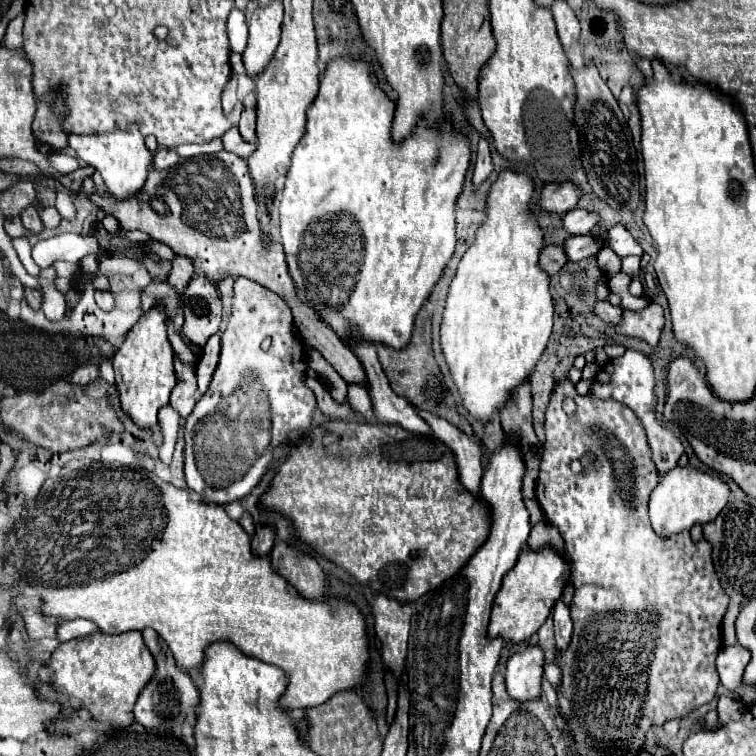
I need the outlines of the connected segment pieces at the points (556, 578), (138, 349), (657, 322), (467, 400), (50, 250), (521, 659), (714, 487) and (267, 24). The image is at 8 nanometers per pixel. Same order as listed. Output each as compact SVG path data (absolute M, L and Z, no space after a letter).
M543 547L541 551L521 551L515 567L505 575L503 587L495 597L489 623L489 639L501 637L503 641L517 645L537 633L549 617L555 601L561 597L569 573L569 565L551 547Z
M151 309L151 313L143 315L129 331L125 343L113 357L113 369L121 409L137 427L155 429L155 425L159 425L157 413L161 407L169 405L171 391L177 385L177 377L173 371L173 349L167 339L167 319L159 309Z
M652 301L641 311L623 311L621 323L613 325L617 327L617 333L637 337L651 347L657 346L661 329L663 329L663 308L660 304Z
M503 171L493 183L487 197L487 219L477 231L475 243L463 255L457 273L451 281L447 305L441 321L441 349L449 367L451 379L459 391L463 407L487 425L493 413L499 413L513 391L527 383L533 375L553 329L553 301L549 293L549 275L537 267L543 247L543 233L535 219L527 213L533 195L533 181L525 173Z
M63 233L51 239L45 239L45 241L37 241L33 245L33 259L40 269L45 269L52 266L55 259L79 263L81 257L85 257L87 253L95 253L95 251L99 251L95 237Z
M529 647L523 653L515 653L507 661L505 685L511 699L519 703L539 699L541 679L543 679L543 651L539 647Z
M691 467L669 469L659 481L659 485L651 491L649 517L653 531L663 539L669 539L679 531L691 531L691 527L695 525L705 525L713 521L719 515L719 511L727 505L727 501L729 501L729 487L719 477L713 477L711 473Z
M275 1L263 9L255 9L255 13L249 19L249 43L243 53L243 65L251 81L255 81L261 71L265 71L267 63L271 63L279 47L281 19L281 1Z

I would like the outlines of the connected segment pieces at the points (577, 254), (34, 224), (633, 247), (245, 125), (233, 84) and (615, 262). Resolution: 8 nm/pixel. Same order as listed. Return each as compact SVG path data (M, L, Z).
M579 235L579 237L569 237L563 243L563 249L569 261L581 261L585 257L597 255L597 251L603 245L605 245L605 239L595 239L593 235Z
M27 208L21 213L21 222L25 229L33 231L34 233L41 233L44 226L40 217L38 217L36 208Z
M615 225L615 227L607 229L605 235L607 235L607 245L609 245L619 257L643 255L643 249L639 247L639 243L633 239L633 235L631 235L623 225Z
M249 93L243 99L243 113L241 113L241 121L239 121L239 133L247 143L255 141L255 93Z
M229 79L229 83L225 85L225 91L223 91L223 97L221 97L225 115L229 115L235 107L235 91L237 91L237 79Z
M603 247L597 255L597 263L601 267L601 271L607 275L607 277L613 277L615 273L619 273L621 269L621 259L609 249L609 247Z

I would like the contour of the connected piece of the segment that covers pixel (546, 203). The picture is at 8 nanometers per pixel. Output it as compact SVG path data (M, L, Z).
M549 183L541 189L539 207L547 213L563 215L577 205L579 195L581 191L575 183Z

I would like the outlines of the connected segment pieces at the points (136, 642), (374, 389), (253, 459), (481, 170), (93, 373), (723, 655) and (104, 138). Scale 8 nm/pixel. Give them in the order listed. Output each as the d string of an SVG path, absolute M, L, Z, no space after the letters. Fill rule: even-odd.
M127 631L119 635L91 633L87 637L61 643L47 663L53 671L49 683L63 695L81 701L81 709L89 711L91 719L99 723L113 723L127 727L133 723L133 705L139 691L155 673L155 661L143 643L141 631Z
M357 339L351 345L351 349L365 367L365 373L369 379L369 397L373 401L377 421L399 425L417 435L435 437L429 423L419 417L417 409L407 399L403 399L403 397L395 395L395 391L391 391L391 385L387 383L387 377L379 365L375 347Z
M245 277L235 279L233 309L221 335L219 365L215 369L207 395L197 401L185 425L185 481L187 487L199 493L207 503L227 505L249 495L269 467L273 459L273 447L287 441L289 433L305 431L311 425L315 395L303 383L307 357L305 347L297 337L293 337L291 323L291 309L279 295ZM265 337L273 339L269 351L261 349L261 341Z
M481 139L477 145L477 161L473 167L473 177L471 177L473 189L479 189L479 185L491 175L491 171L493 171L493 163L491 163L489 143L485 139Z
M83 365L71 375L71 381L77 383L77 385L91 385L97 377L99 377L99 367L97 365Z
M741 645L723 647L717 655L717 671L721 677L721 685L729 691L735 691L741 683L741 675L749 663L749 651Z
M135 125L129 131L117 129L117 131L99 133L99 135L69 135L67 145L77 153L83 165L91 165L101 173L107 193L117 201L135 197L141 191L153 163L153 153L145 147L143 137Z

